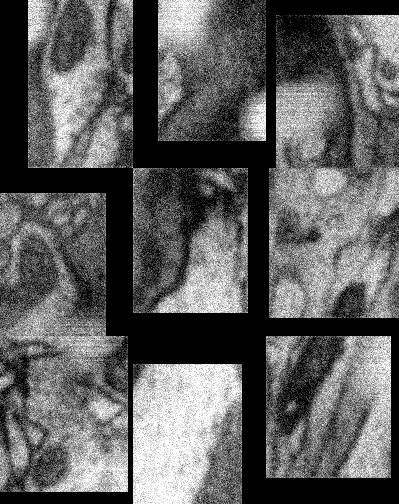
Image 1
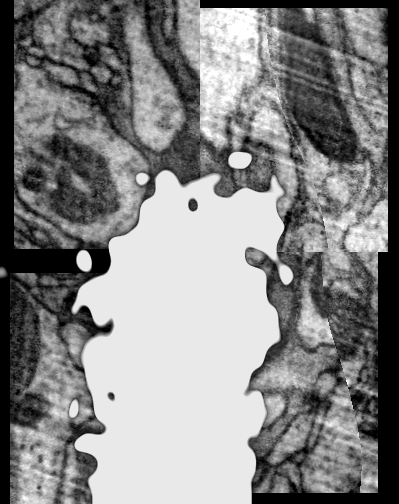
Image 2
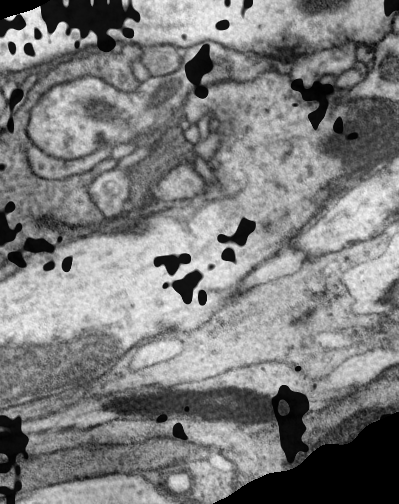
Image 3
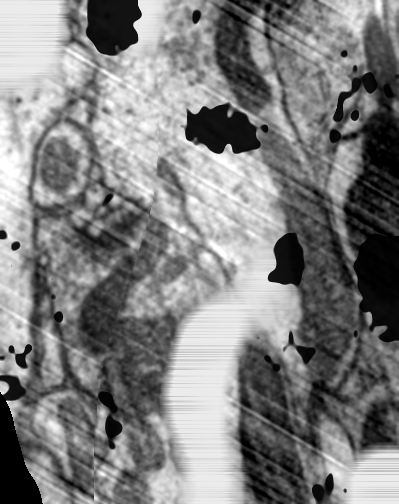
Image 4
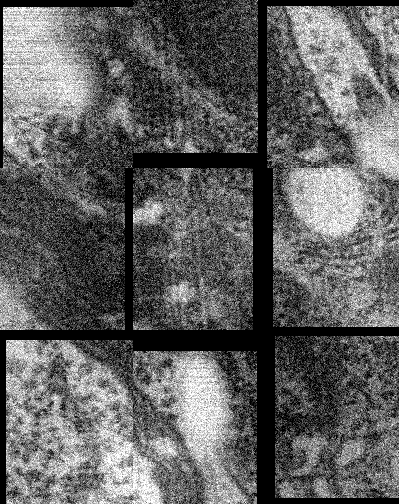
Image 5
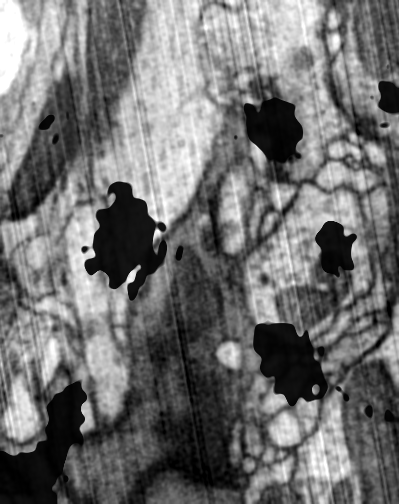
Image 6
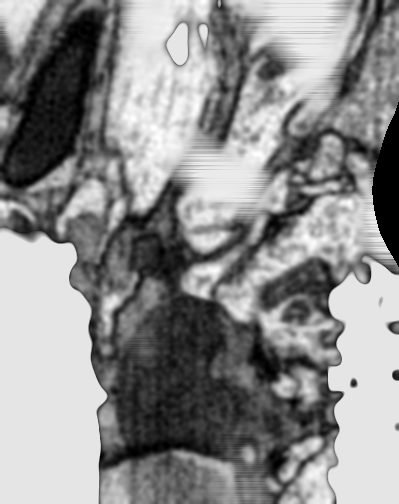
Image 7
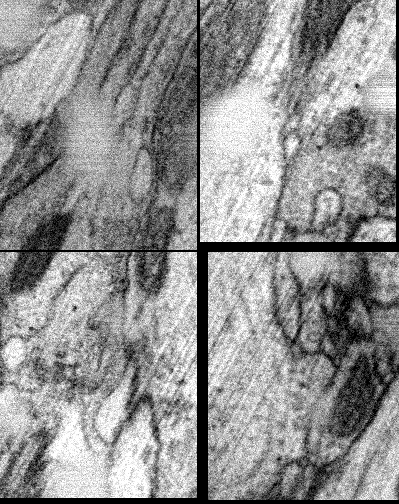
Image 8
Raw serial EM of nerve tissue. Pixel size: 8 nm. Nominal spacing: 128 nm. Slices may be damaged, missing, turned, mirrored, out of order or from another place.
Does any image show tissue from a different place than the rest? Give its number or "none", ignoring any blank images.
5

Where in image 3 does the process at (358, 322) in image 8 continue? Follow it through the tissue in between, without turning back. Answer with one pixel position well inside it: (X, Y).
(43, 165)

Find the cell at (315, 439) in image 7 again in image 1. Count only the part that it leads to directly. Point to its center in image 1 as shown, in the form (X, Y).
(127, 124)

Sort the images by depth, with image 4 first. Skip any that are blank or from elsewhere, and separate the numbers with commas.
4, 8, 3, 1, 6, 2, 7

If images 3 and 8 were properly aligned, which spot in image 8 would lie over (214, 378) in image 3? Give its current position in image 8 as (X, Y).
(89, 225)

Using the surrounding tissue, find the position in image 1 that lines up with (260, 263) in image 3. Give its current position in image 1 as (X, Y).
(236, 178)

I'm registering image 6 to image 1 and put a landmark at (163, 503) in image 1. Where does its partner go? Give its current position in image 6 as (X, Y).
(164, 87)

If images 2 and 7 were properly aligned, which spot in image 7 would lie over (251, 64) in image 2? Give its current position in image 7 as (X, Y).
(101, 156)

